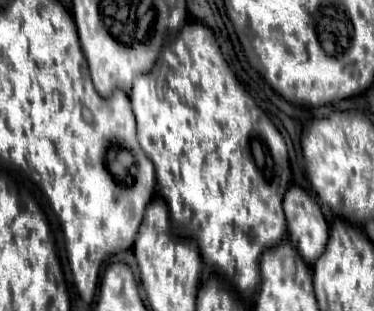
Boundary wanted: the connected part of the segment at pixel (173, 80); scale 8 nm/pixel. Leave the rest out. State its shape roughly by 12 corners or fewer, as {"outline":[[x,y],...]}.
{"outline":[[188,21],[136,75],[174,231],[240,291],[286,235],[280,131]]}

